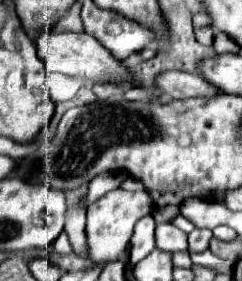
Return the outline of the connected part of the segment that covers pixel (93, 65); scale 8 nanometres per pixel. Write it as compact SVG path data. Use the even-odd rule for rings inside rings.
M43 30L41 36L35 40L37 44L37 54L45 62L47 70L53 72L63 72L69 76L81 76L81 78L99 78L99 76L111 76L111 82L127 82L131 76L127 74L127 68L119 62L113 60L113 56L87 32L53 32L53 30Z

